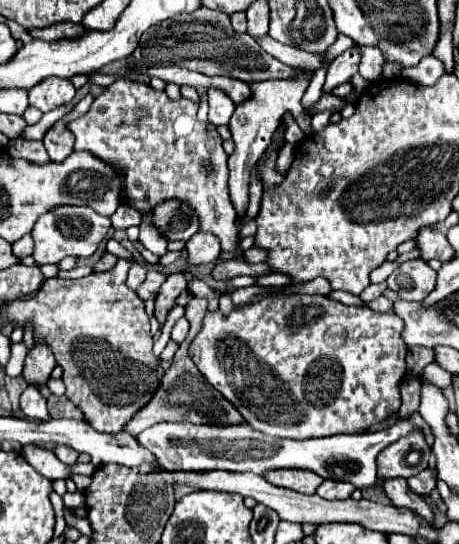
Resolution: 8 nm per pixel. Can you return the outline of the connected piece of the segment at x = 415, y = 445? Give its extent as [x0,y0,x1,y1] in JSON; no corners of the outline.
[376,433,430,487]

